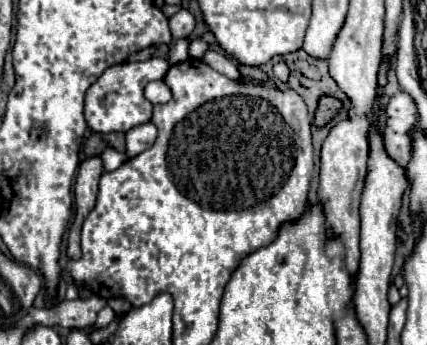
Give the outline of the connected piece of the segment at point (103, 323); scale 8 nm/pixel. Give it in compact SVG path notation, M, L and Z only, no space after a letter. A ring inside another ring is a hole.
M106 305L98 313L96 322L94 324L94 329L106 327L114 320L115 316L116 313L113 311L113 309L109 305Z

